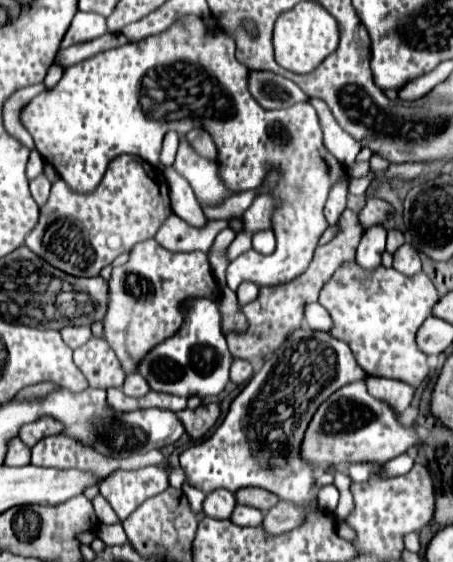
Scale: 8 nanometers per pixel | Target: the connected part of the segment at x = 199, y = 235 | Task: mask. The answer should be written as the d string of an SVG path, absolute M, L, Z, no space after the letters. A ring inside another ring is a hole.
M177 218L177 222L163 222L155 234L155 240L173 252L189 252L189 250L203 250L209 252L217 234L229 226L224 219L209 220L202 228L193 228L185 220ZM222 223L220 227L216 224ZM215 232L215 237L212 235Z

